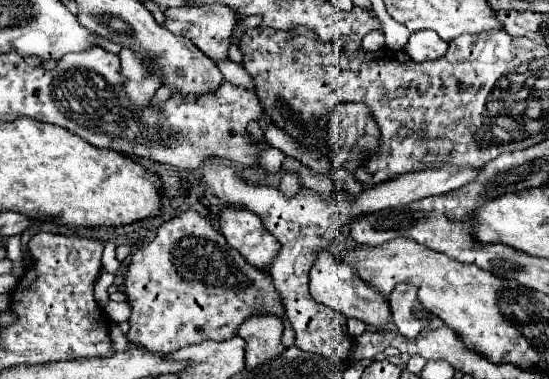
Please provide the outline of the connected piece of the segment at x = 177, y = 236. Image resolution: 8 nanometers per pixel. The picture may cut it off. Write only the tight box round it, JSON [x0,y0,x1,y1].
[125,211,293,353]

